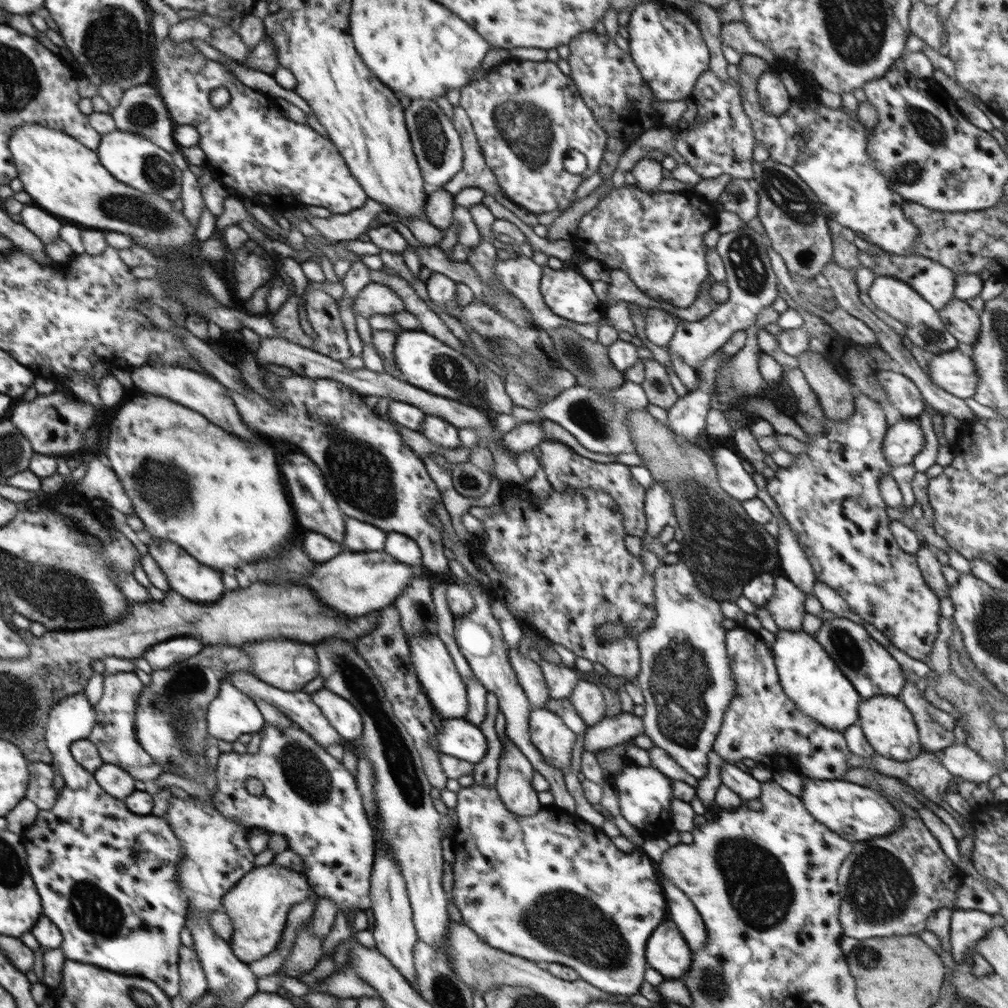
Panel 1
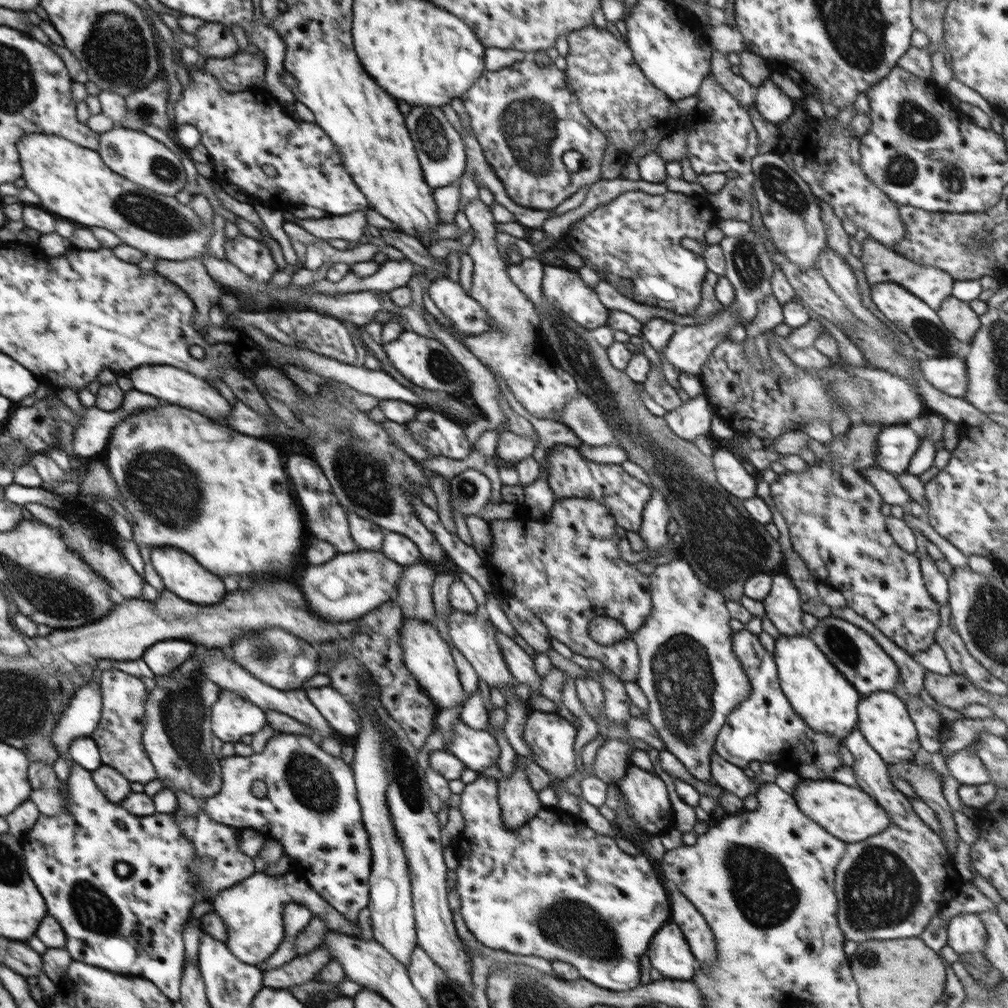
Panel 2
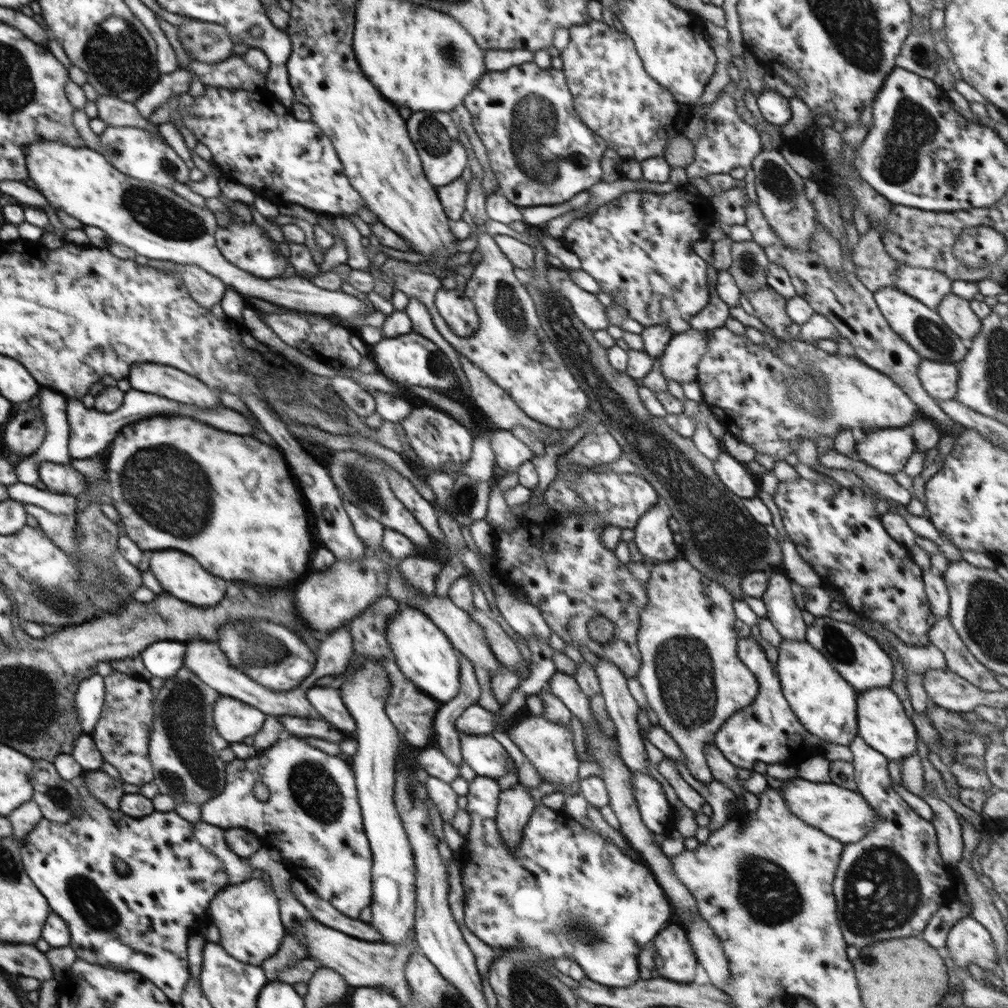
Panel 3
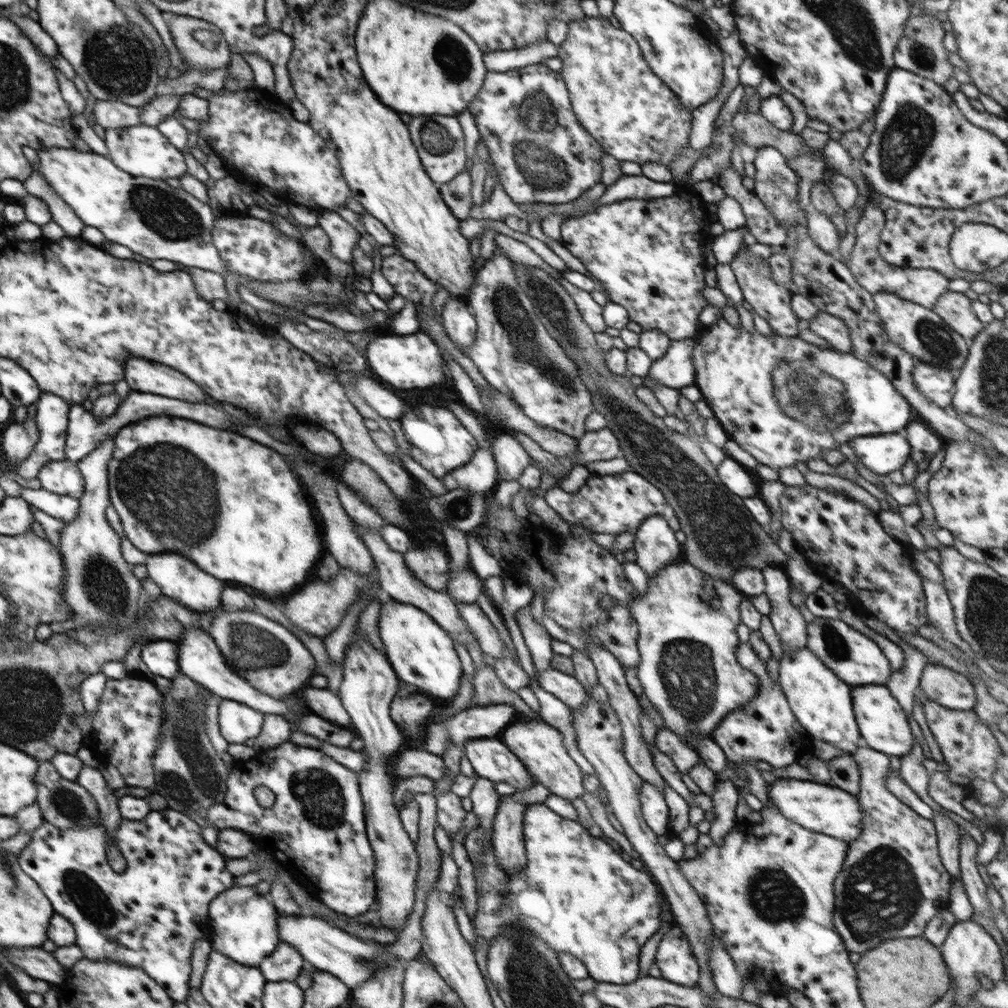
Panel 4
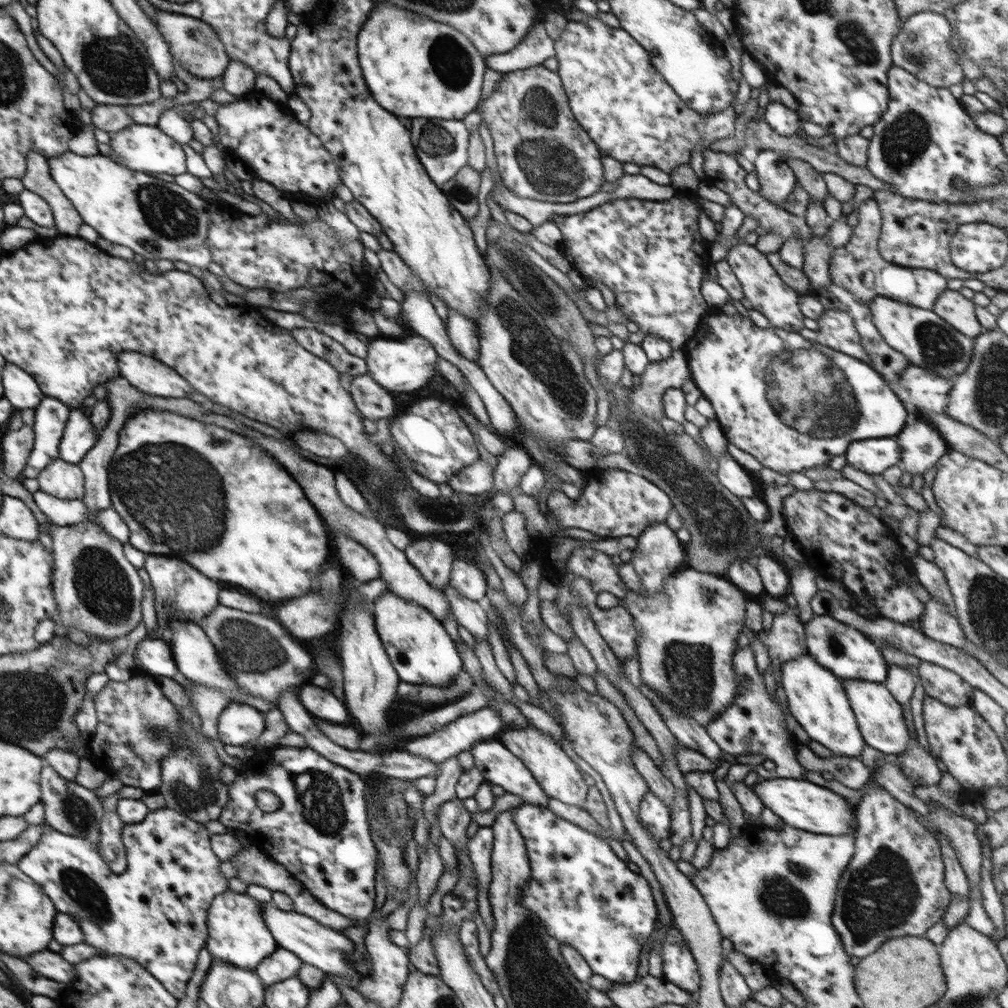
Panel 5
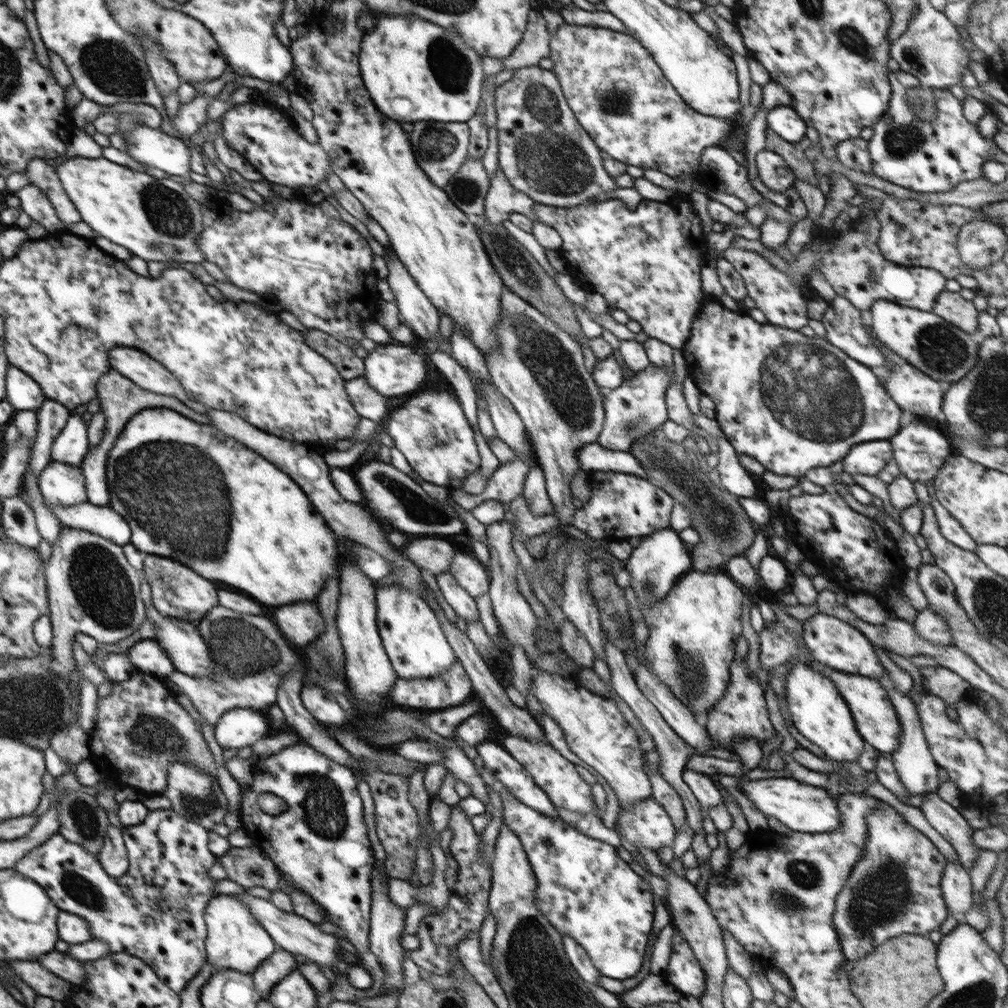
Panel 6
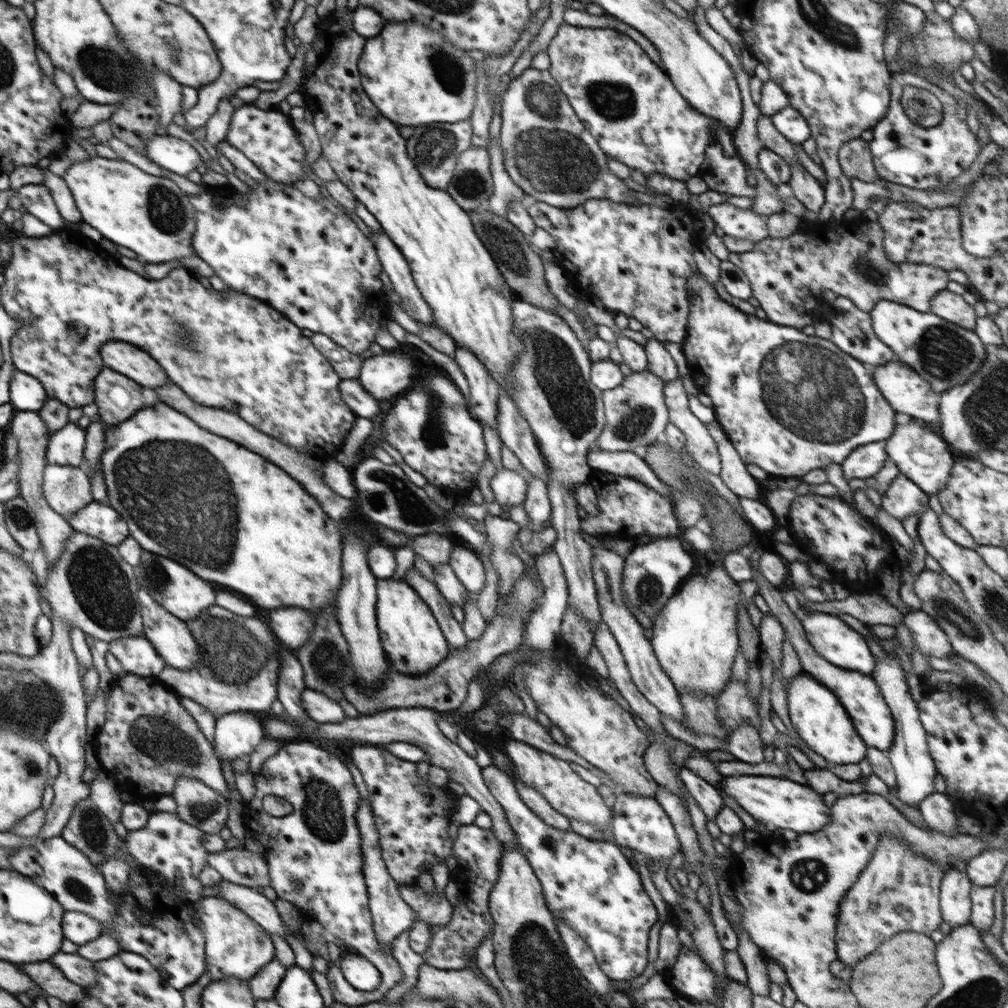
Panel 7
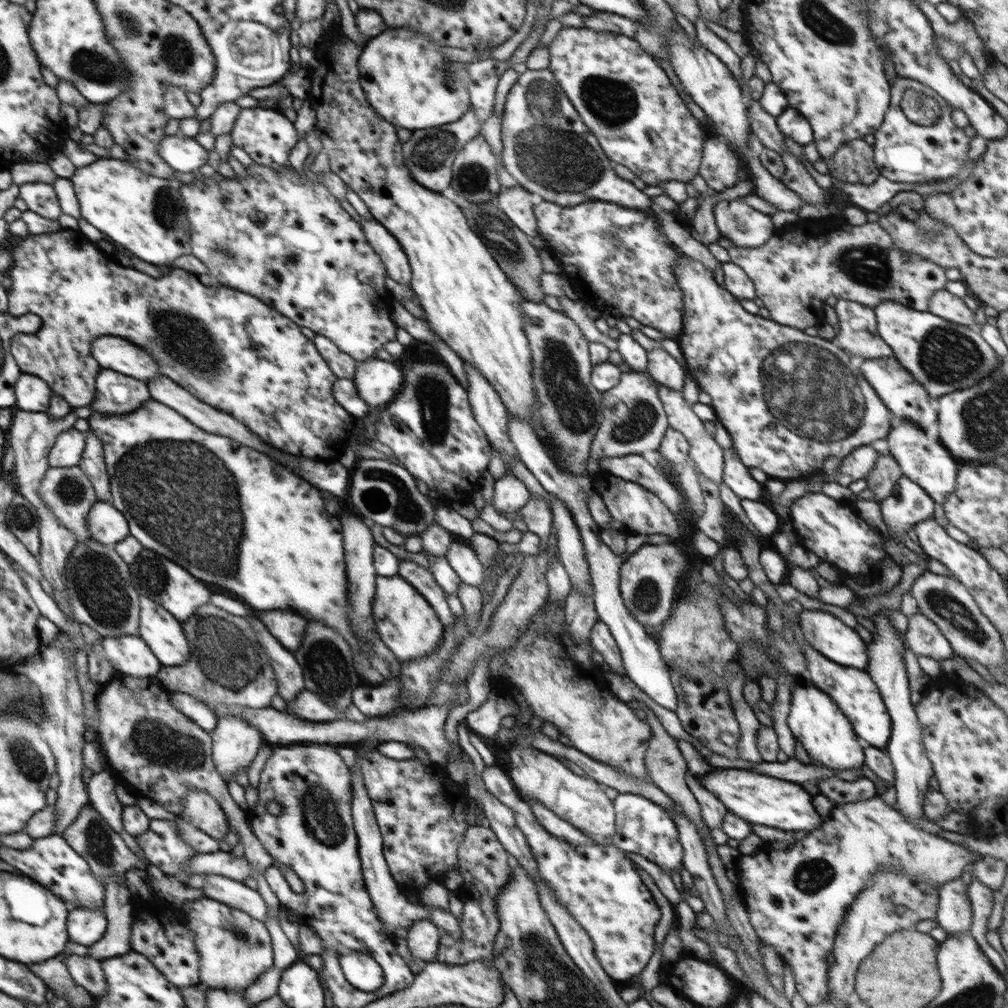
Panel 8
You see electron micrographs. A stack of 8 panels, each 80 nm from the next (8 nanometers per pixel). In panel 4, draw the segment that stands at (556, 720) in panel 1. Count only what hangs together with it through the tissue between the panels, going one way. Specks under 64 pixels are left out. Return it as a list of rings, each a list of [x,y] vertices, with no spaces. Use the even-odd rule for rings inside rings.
[[[528,721],[509,724],[499,736],[506,743],[506,747],[518,757],[534,774],[537,782],[548,788],[551,794],[561,796],[569,801],[582,798],[585,793],[582,785],[583,772],[578,764],[568,755],[564,747],[564,737],[557,728],[540,721]]]

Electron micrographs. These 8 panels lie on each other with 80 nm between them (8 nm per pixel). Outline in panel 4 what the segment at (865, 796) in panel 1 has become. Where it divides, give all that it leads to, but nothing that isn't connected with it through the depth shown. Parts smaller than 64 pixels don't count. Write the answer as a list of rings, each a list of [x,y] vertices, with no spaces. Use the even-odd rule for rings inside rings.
[[[769,778],[768,796],[782,815],[800,827],[827,834],[834,838],[853,841],[862,828],[862,807],[854,794],[829,784],[794,778]]]

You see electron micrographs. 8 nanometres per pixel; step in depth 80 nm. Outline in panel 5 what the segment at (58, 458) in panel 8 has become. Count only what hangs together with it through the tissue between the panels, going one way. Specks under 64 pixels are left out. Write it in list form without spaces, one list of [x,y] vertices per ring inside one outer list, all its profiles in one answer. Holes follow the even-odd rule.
[[[82,408],[71,409],[59,444],[59,458],[74,465],[79,464],[100,436],[84,413]]]

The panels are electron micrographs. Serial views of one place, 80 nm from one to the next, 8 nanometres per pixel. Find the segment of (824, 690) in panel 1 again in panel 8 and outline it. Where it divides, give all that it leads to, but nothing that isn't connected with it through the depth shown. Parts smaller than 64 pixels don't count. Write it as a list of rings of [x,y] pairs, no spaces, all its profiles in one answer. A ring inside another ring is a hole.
[[[809,678],[798,680],[791,691],[787,724],[793,737],[802,744],[812,761],[831,770],[850,770],[865,763],[864,749],[858,744],[858,736],[854,733],[852,724],[830,696],[820,691]]]

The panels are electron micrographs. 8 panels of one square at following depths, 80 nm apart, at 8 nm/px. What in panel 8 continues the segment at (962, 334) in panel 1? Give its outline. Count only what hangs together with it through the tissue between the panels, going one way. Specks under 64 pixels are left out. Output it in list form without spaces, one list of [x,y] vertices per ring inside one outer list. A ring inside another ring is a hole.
[[[945,288],[932,294],[927,311],[961,326],[975,328],[974,311]]]

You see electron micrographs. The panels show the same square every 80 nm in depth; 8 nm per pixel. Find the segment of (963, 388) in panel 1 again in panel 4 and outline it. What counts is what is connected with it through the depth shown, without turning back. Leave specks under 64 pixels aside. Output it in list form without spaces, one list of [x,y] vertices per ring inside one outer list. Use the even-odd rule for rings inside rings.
[[[918,362],[911,372],[915,387],[936,406],[947,409],[951,406],[956,372],[945,367]]]

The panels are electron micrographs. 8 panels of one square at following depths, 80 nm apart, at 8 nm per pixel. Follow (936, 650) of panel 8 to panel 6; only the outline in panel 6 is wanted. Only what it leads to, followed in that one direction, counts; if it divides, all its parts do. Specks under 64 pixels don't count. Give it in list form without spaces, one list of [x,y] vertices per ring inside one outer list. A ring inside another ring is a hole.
[[[928,608],[917,612],[916,621],[912,625],[914,630],[930,644],[936,646],[953,644],[953,636],[946,621]]]

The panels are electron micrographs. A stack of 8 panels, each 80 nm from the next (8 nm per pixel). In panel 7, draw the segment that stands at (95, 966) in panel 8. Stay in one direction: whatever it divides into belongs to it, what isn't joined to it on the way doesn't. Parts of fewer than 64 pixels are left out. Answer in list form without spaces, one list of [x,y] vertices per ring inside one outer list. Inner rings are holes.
[[[58,952],[50,958],[58,970],[74,984],[83,987],[85,990],[92,988],[95,981],[95,970],[91,960],[81,958],[78,954],[66,954]]]

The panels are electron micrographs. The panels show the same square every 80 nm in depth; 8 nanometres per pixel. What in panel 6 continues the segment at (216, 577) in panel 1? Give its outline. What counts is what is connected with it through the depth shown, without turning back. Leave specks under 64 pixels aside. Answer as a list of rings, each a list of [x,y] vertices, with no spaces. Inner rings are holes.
[[[145,554],[142,574],[150,585],[154,606],[164,616],[195,623],[209,610],[219,605],[218,590],[212,581],[202,578],[194,570],[182,566],[180,562],[176,562],[174,559],[155,554]]]

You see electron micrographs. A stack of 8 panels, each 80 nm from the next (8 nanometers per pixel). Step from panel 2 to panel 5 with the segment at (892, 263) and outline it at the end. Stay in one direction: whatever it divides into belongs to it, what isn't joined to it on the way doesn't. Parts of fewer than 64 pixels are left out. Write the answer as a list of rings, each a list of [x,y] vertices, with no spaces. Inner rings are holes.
[[[869,199],[860,204],[858,224],[854,226],[848,244],[832,250],[829,263],[830,279],[845,288],[857,300],[870,303],[876,296],[897,299],[907,305],[924,310],[933,310],[937,298],[947,289],[947,279],[939,272],[924,268],[907,268],[892,264],[881,258],[878,240],[882,228],[882,213],[876,200]]]

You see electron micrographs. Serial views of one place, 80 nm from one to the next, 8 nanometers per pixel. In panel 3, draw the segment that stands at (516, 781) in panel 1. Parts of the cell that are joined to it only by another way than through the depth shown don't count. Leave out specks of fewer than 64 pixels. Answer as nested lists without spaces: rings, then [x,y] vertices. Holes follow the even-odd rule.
[[[518,782],[511,789],[500,791],[496,824],[503,843],[509,848],[519,846],[530,814],[540,804],[530,796],[529,789]]]

